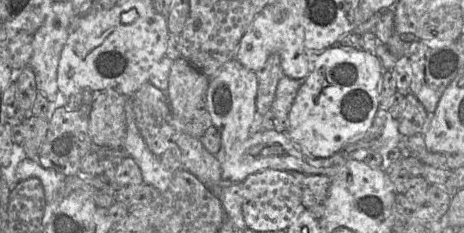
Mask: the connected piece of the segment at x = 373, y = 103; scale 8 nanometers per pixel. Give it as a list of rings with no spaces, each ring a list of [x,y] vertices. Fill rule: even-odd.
[[[334,46],[319,54],[289,111],[288,136],[315,158],[329,158],[364,138],[379,108],[383,67],[374,52]]]

